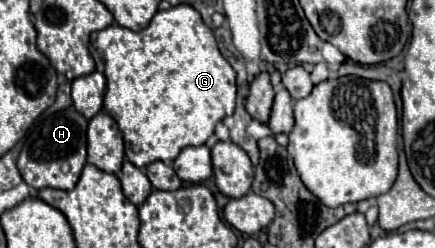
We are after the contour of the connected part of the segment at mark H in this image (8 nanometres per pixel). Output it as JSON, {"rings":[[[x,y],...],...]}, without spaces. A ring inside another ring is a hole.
{"rings":[[[72,106],[66,110],[58,110],[50,116],[38,118],[30,128],[22,152],[18,156],[18,168],[24,182],[36,190],[46,186],[58,190],[72,190],[86,164],[86,126],[88,120]],[[64,164],[70,166],[68,172],[62,170]]]}

